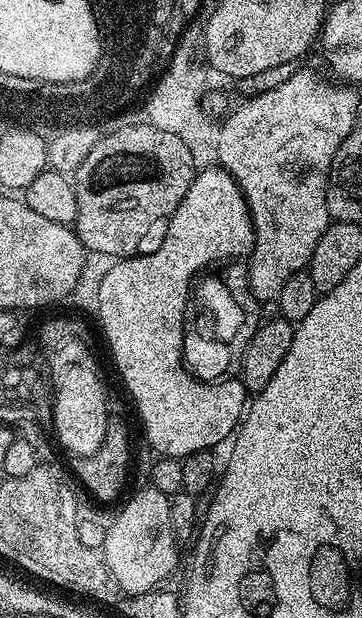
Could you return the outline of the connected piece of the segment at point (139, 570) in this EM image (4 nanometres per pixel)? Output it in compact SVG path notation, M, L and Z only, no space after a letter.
M145 487L129 497L122 502L123 510L116 515L115 522L106 526L101 556L120 590L134 595L158 590L174 574L181 557L175 554L177 542L169 519L170 496Z

